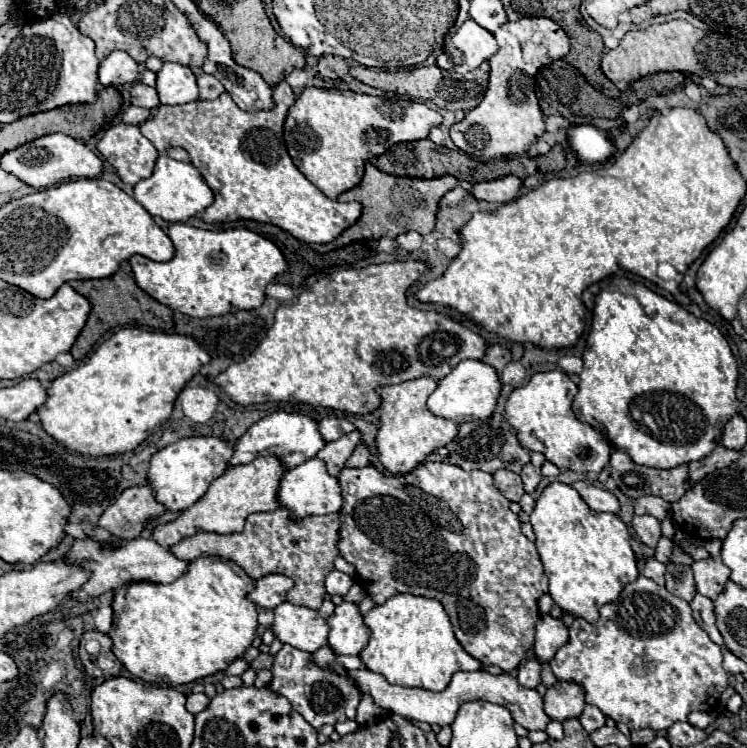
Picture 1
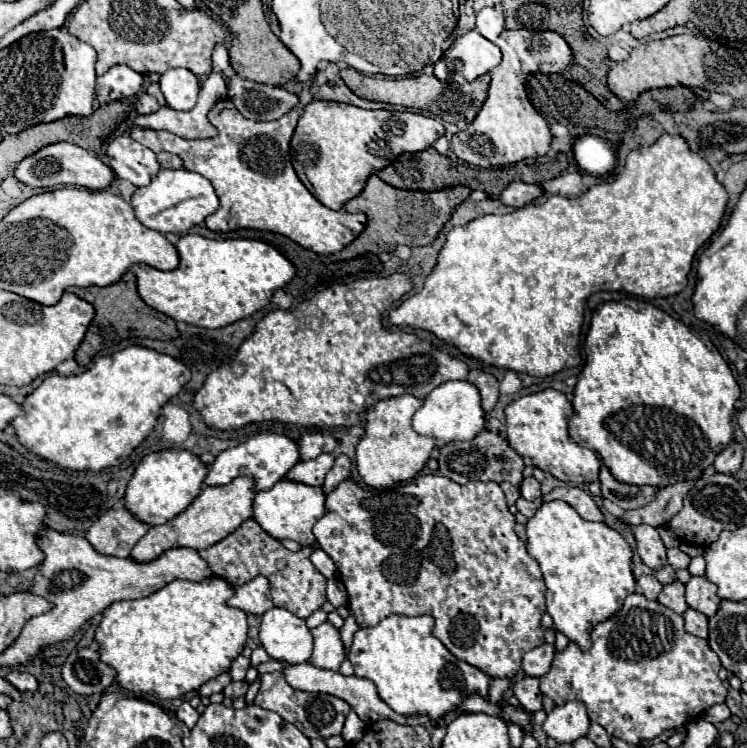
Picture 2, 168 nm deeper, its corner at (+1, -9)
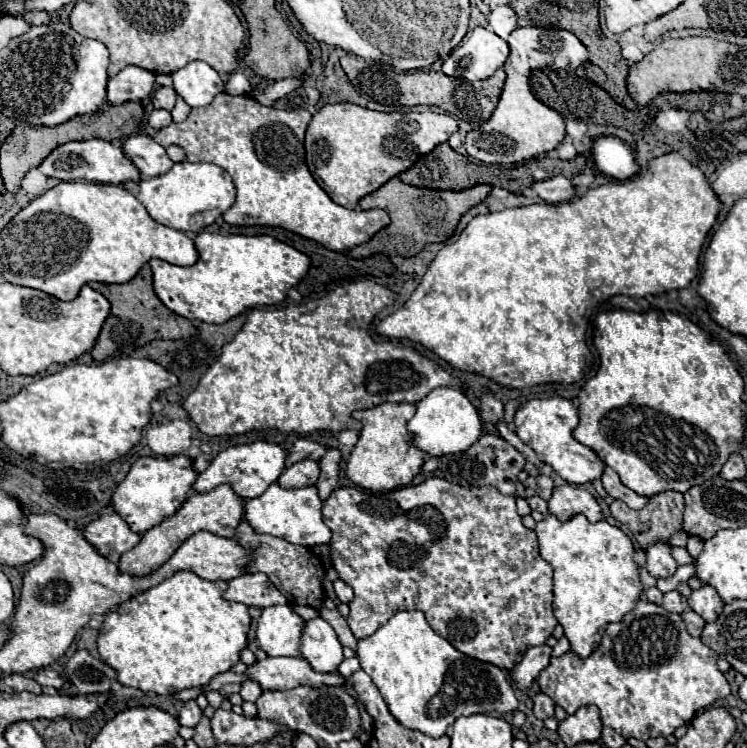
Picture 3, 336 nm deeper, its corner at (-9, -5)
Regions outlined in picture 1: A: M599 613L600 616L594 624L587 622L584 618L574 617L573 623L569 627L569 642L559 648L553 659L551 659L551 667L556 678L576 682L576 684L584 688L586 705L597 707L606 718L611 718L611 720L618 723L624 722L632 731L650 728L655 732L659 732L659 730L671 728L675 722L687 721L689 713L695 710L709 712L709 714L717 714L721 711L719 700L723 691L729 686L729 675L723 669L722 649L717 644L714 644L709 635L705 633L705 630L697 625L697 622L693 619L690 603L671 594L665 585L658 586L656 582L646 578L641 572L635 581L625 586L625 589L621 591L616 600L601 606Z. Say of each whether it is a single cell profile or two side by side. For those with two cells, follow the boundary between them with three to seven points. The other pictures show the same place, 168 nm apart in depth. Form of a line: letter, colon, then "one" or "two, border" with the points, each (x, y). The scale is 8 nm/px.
A: one

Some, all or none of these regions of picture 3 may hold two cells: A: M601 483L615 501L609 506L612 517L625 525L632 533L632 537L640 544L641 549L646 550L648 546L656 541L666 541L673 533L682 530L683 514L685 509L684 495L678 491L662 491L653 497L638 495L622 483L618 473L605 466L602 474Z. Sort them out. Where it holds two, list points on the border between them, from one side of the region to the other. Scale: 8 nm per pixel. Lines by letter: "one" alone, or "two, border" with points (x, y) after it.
A: two, border (649, 498), (647, 503), (640, 508), (631, 508), (622, 500), (615, 500)

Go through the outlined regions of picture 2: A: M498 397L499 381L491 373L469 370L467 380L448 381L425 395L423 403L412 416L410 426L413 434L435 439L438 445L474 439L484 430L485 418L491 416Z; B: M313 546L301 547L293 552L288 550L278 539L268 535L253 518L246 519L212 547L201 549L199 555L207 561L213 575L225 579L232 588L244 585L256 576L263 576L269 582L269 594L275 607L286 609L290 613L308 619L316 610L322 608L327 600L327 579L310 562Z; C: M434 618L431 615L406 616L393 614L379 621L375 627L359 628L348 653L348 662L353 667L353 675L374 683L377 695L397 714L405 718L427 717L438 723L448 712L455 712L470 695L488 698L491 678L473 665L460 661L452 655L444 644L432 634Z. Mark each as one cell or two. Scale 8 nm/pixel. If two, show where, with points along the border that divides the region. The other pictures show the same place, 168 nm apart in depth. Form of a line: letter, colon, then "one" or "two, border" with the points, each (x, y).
A: two, border (467, 379), (479, 393), (480, 405), (485, 416)
B: one
C: one

